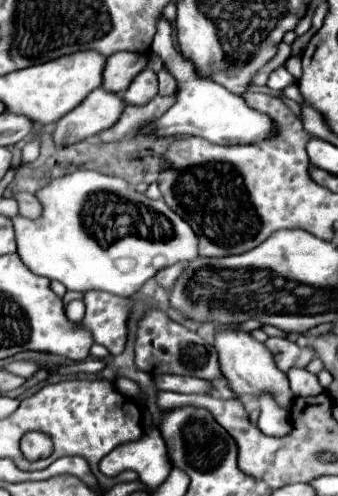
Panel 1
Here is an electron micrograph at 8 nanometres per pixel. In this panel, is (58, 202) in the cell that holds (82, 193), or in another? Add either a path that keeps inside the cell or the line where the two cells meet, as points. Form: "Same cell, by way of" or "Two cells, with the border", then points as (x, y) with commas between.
Same cell, by way of (70, 198)

